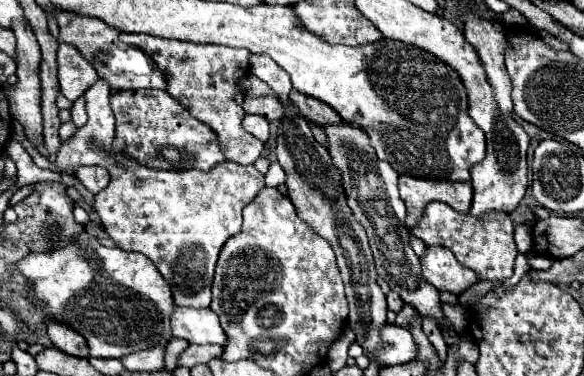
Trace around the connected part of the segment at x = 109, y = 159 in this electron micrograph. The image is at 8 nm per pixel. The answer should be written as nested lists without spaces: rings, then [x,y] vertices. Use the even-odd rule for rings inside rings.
[[[105,78],[85,92],[89,120],[69,140],[61,142],[57,160],[51,164],[39,152],[29,150],[39,168],[105,166],[111,174],[109,186],[95,194],[95,210],[107,234],[119,248],[145,254],[167,280],[173,300],[179,306],[209,308],[211,282],[221,246],[241,230],[241,210],[265,188],[265,176],[253,166],[221,162],[209,172],[203,170],[149,170],[111,148],[115,118],[109,106],[111,86]]]

